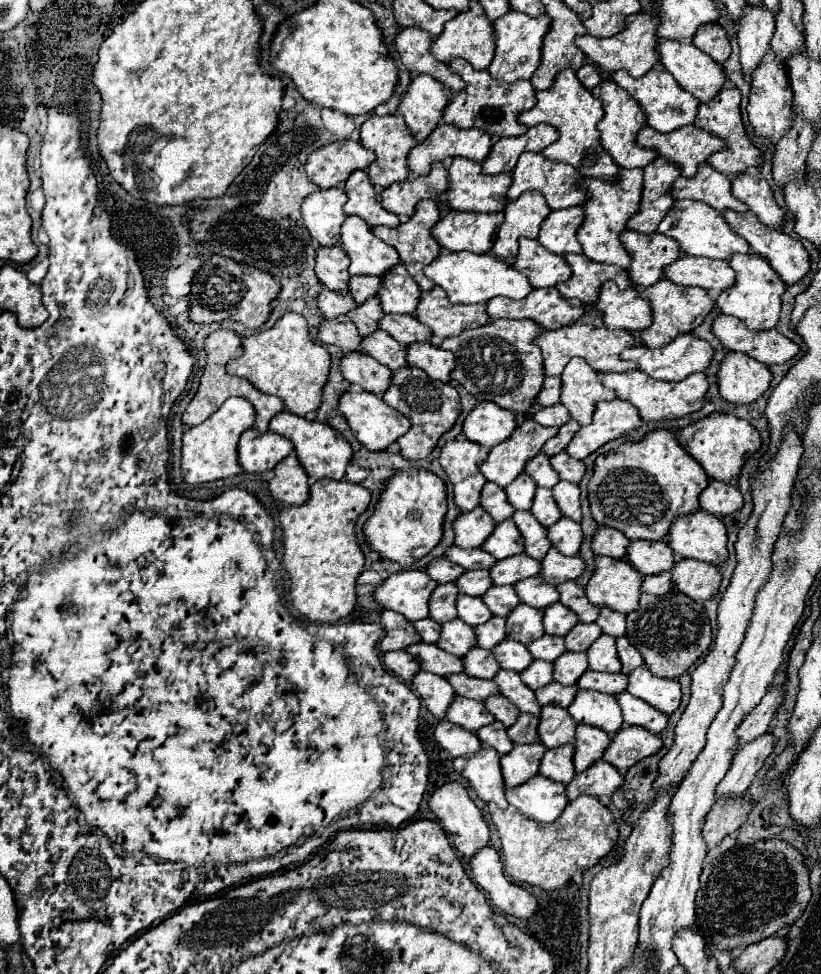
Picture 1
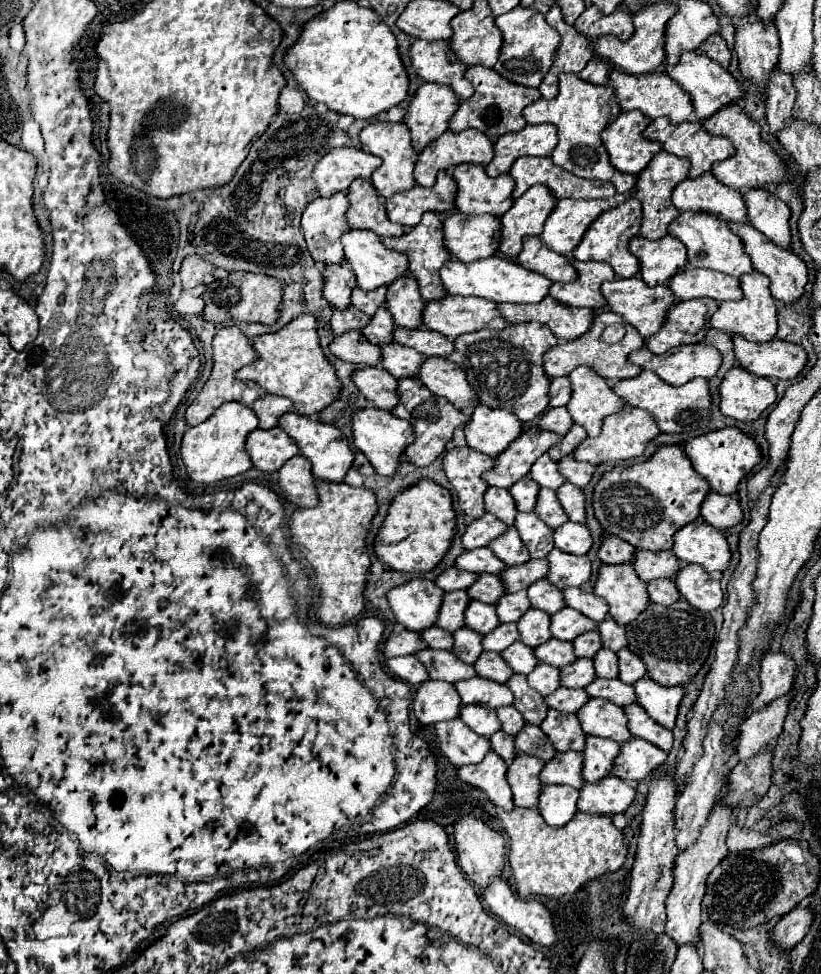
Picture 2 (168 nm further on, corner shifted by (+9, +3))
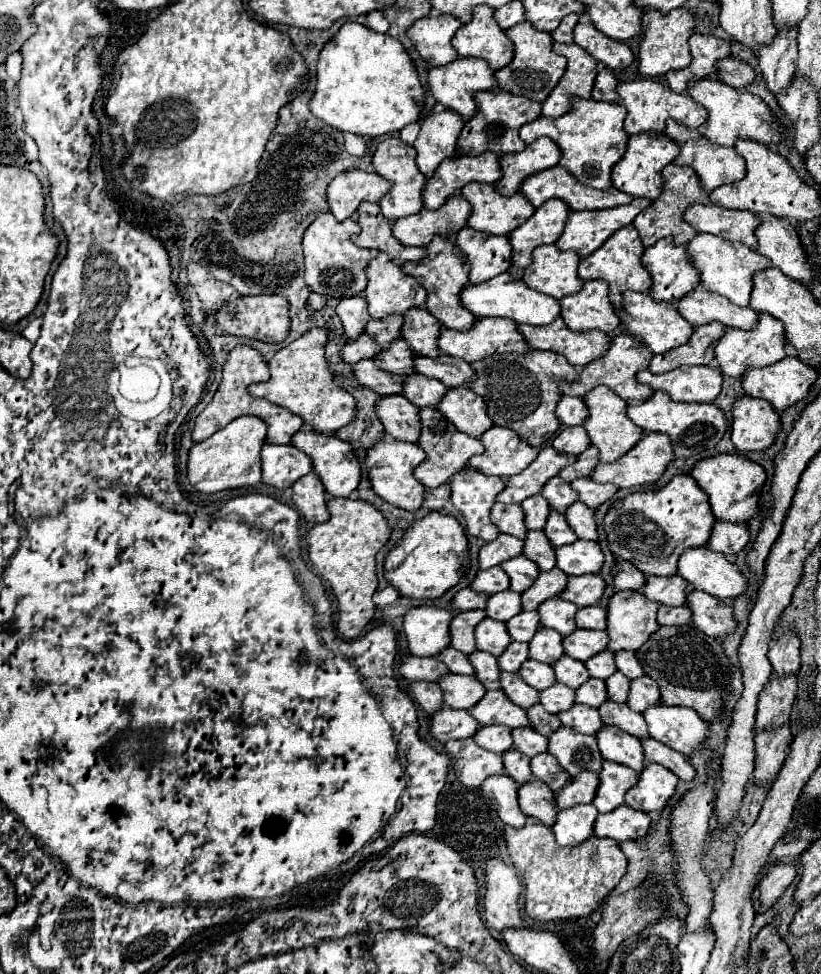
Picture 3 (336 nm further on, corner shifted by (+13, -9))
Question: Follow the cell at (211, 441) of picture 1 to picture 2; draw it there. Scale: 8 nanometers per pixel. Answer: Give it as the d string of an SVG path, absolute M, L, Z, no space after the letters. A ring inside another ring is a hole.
M227 402L209 420L189 428L181 444L181 456L187 466L189 478L199 484L211 484L251 470L253 462L245 450L245 440L249 432L257 430L257 426L259 426L259 418L249 406L241 402Z

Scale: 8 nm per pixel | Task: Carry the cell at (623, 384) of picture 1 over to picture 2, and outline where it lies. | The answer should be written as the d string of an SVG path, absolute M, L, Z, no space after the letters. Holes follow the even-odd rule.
M643 370L643 374L629 378L629 380L619 380L613 384L613 390L631 406L649 410L661 432L665 434L693 434L701 432L709 426L711 422L711 394L709 394L709 384L703 378L695 378L683 386L671 386L663 382L655 372Z

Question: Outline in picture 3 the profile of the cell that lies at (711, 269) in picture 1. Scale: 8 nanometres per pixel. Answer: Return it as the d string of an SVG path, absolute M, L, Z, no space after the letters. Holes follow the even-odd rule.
M697 286L693 292L677 300L677 310L689 324L695 324L695 326L717 320L729 328L751 330L757 322L757 314L749 306L745 308L735 306L727 298L715 292L703 290L701 286Z

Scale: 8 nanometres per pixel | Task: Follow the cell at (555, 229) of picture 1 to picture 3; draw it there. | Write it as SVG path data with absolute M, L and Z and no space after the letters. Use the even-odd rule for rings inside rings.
M633 198L631 204L609 210L573 210L569 212L563 234L555 242L559 250L573 250L579 258L595 252L615 230L633 222L633 218L651 204L647 198Z

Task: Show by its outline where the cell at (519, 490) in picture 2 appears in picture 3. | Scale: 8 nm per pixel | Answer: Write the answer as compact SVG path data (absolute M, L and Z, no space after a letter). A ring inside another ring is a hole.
M541 494L529 496L521 502L521 508L525 512L525 526L529 530L543 530L543 522L547 520L549 514L549 504Z

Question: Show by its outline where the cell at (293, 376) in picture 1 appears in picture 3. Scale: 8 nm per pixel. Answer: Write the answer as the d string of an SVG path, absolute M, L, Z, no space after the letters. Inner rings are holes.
M321 328L307 330L303 336L299 336L289 346L281 348L267 362L271 378L267 382L251 384L247 390L251 396L265 398L271 404L283 406L293 414L301 416L305 424L311 426L315 432L333 434L335 430L351 422L355 414L355 398L333 382L333 374L329 372L325 352L323 352L325 342L327 342L327 330Z

